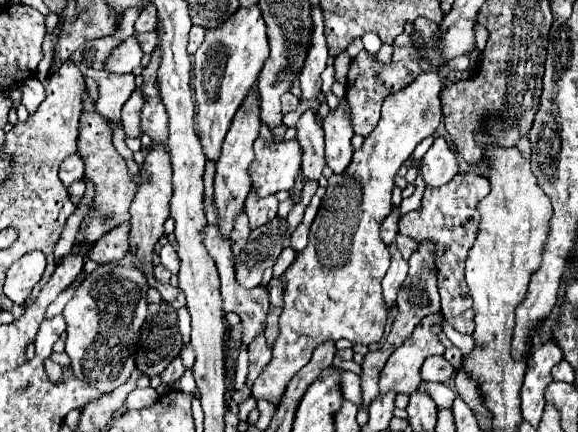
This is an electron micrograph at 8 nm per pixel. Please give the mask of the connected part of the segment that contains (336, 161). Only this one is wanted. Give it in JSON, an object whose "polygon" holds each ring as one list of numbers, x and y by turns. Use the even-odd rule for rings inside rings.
{"polygon":[[345,97,339,99,339,107,323,119,323,131,325,131,327,167,331,167,333,173,343,173,351,163,351,155,353,155,351,109]]}

